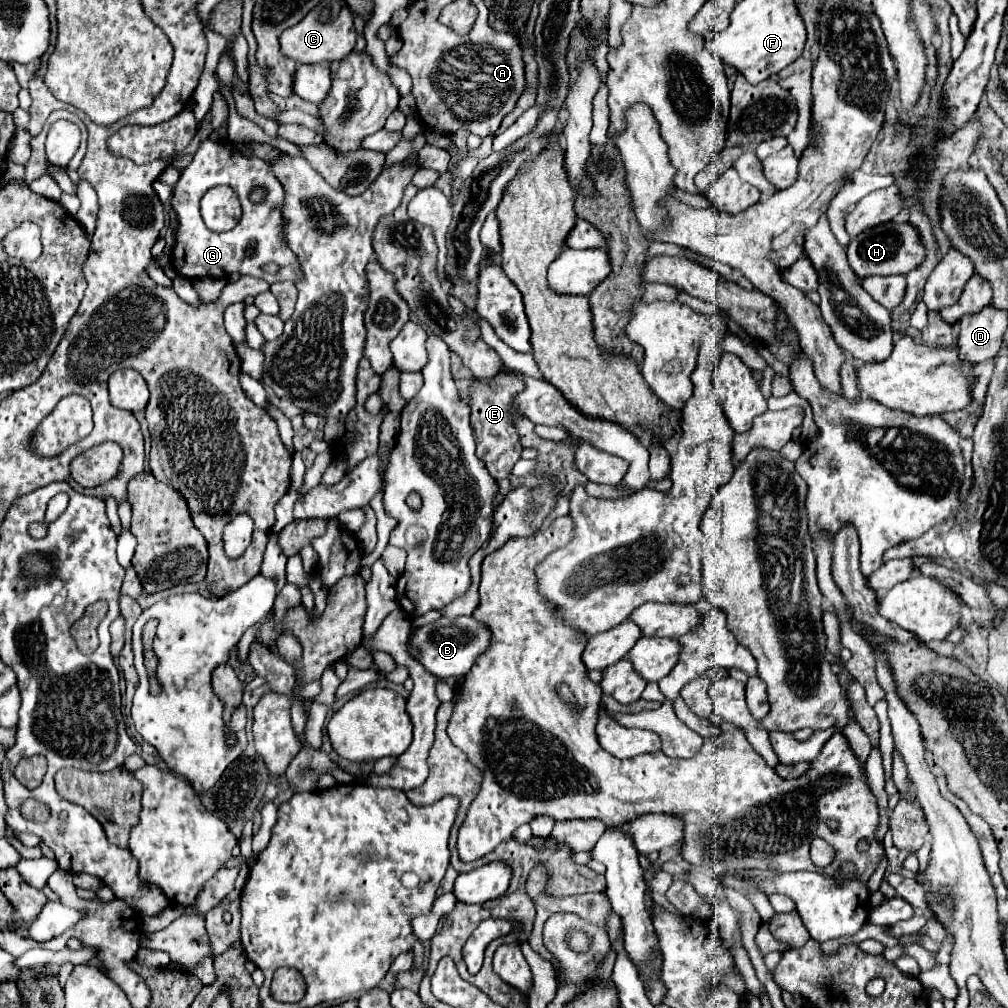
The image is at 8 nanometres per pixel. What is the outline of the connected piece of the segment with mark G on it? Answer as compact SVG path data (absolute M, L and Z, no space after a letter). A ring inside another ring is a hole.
M205 140L199 150L195 152L193 162L181 172L181 180L175 186L171 206L177 214L177 230L175 230L175 244L173 244L173 268L179 276L195 280L195 278L227 278L231 274L249 274L255 278L263 278L265 282L299 282L301 280L301 266L295 252L285 246L285 218L281 214L281 206L285 204L285 192L281 182L271 172L269 162L259 158L243 158L239 150L223 144L223 142L209 142ZM213 186L231 186L239 196L243 216L239 224L229 232L211 232L201 214L199 214L199 200L203 194ZM253 186L267 188L267 200L263 204L251 204L245 194ZM275 262L279 264L277 274L267 274L261 270L263 264Z

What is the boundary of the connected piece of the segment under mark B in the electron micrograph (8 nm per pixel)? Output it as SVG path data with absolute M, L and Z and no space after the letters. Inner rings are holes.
M459 616L455 620L441 618L433 624L425 624L417 628L417 632L413 634L413 642L417 642L417 648L421 650L419 662L439 680L447 676L467 674L475 664L475 660L491 646L491 640L493 640L493 632L473 616Z

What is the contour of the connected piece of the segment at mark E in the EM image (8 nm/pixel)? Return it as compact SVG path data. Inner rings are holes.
M499 372L489 380L473 378L469 386L471 426L473 426L475 442L477 442L477 456L483 458L489 474L493 474L495 480L507 478L523 452L523 444L515 428L515 418L523 418L523 414L519 412L515 404L515 396L523 390L525 390L525 382L521 374L515 374L515 372L511 374Z

